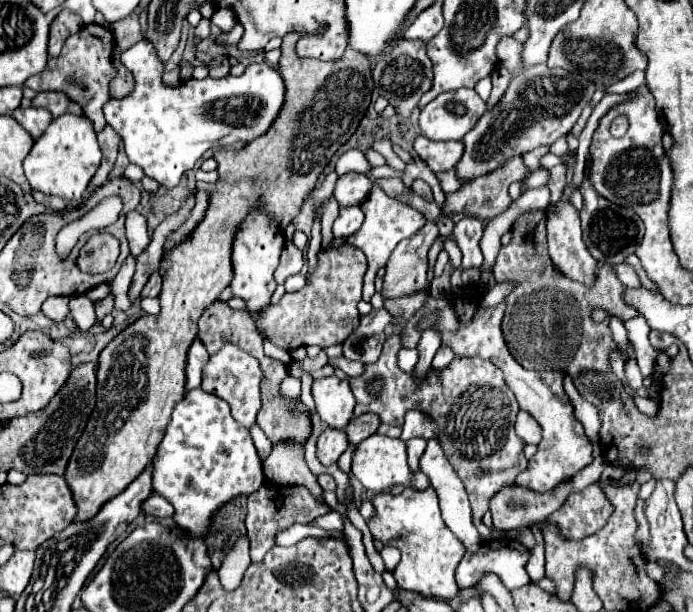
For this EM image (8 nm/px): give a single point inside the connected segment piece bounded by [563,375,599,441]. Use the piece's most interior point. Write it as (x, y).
(586, 413)

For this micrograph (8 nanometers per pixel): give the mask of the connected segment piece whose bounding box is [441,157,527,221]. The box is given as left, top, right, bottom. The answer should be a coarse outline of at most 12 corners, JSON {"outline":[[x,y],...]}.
{"outline":[[517,157],[497,173],[447,193],[443,217],[489,221],[511,205],[507,187],[527,175]]}

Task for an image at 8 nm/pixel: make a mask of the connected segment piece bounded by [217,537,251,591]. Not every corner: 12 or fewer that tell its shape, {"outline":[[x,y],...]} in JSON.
{"outline":[[241,537],[217,571],[225,591],[241,585],[251,565],[249,539]]}

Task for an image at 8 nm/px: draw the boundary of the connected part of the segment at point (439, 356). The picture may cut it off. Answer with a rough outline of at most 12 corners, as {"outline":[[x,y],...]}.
{"outline":[[449,347],[435,353],[433,367],[443,369],[453,361],[455,353]]}

